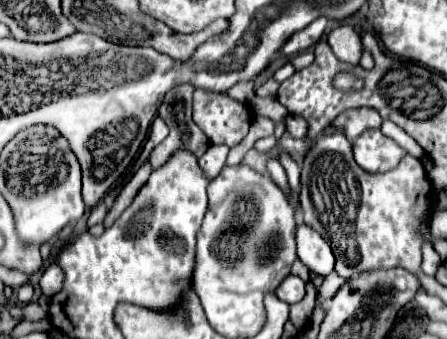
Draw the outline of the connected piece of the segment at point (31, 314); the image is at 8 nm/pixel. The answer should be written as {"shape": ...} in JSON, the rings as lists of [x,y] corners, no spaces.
{"shape":[[[30,302],[30,304],[24,307],[23,311],[24,315],[19,319],[19,322],[25,320],[36,322],[45,318],[45,312],[36,304],[36,302]]]}

